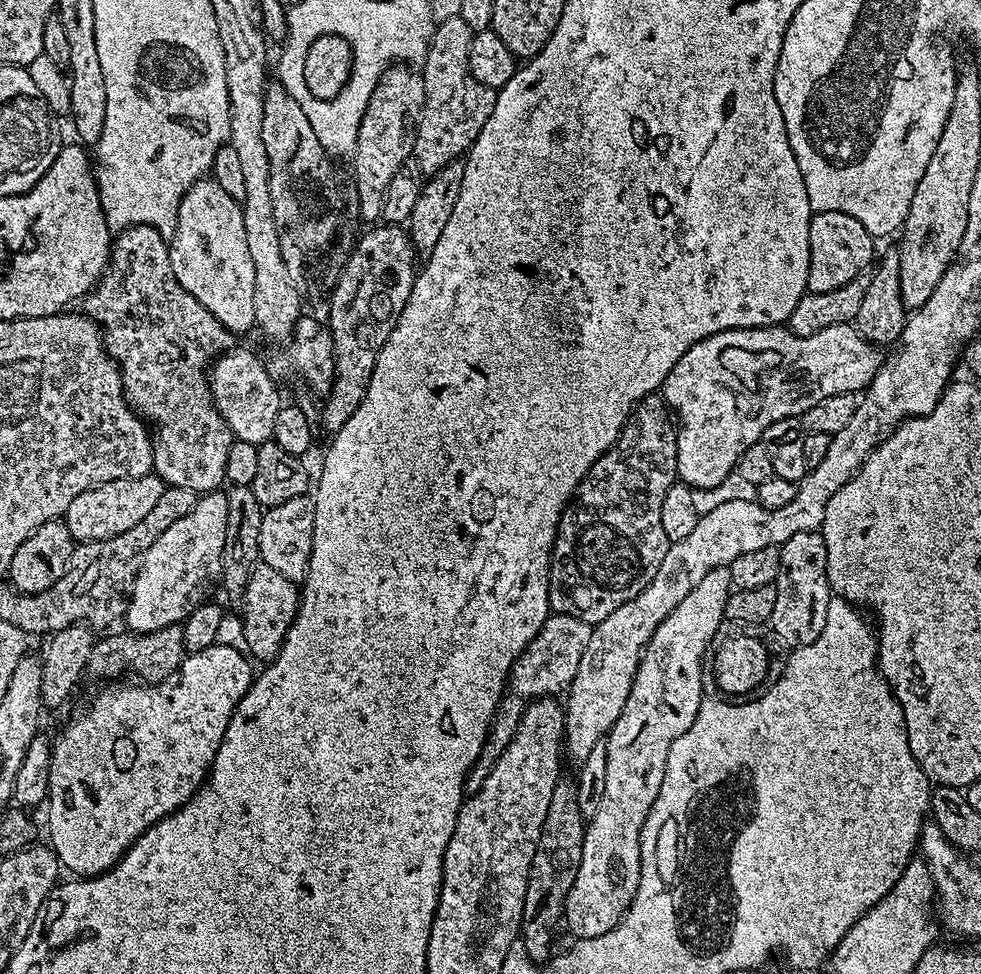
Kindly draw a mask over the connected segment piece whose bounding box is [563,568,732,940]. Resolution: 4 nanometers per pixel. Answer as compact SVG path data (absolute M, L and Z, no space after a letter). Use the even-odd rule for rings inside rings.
M715 568L670 610L670 614L654 630L650 642L645 646L638 670L634 674L634 682L630 686L630 698L626 698L626 706L622 706L622 714L618 714L618 722L614 722L606 737L606 786L602 794L602 802L598 806L598 814L587 821L582 846L582 862L578 866L578 878L574 878L572 892L566 898L563 923L573 932L573 937L585 940L598 938L614 926L628 912L634 894L638 890L637 879L640 875L640 835L646 822L646 814L650 814L650 806L654 806L654 798L658 798L658 790L662 786L662 778L666 774L666 762L670 754L670 746L674 746L674 738L686 734L694 722L700 709L701 700L705 699L704 672L700 669L700 659L704 651L717 639L716 631L725 623L724 602L726 590L732 588L732 579L727 568Z

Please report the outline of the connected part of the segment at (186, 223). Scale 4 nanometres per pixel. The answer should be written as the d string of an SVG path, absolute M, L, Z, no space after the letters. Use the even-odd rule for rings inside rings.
M213 178L195 180L178 206L176 232L170 238L174 278L233 334L255 325L254 265L246 246L241 201L222 190Z

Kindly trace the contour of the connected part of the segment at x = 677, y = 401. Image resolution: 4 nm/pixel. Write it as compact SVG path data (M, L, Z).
M852 324L826 326L826 330L818 330L816 334L810 334L809 336L794 334L791 328L787 326L773 326L771 328L735 328L734 330L726 330L725 332L702 338L702 342L690 346L690 350L686 350L682 354L682 358L678 358L678 362L674 362L674 370L670 370L670 374L666 374L662 389L664 402L674 413L675 419L678 421L676 430L677 477L691 489L718 486L737 467L743 452L748 447L754 446L755 443L761 441L763 431L772 423L792 417L799 418L803 412L810 410L810 406L814 406L818 402L822 402L822 398L830 398L834 394L842 394L843 392L863 393L870 381L876 376L881 375L882 368L880 368L880 363L883 362L884 356L880 352L883 351L877 345L865 340Z

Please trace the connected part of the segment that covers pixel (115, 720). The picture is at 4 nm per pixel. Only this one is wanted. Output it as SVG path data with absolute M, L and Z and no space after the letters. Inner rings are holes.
M217 642L200 652L185 655L184 660L177 669L157 684L146 684L143 682L132 682L136 684L124 684L121 688L108 686L105 692L100 692L88 704L85 712L80 712L72 721L68 728L61 730L52 740L52 757L50 758L50 774L48 775L48 798L46 809L48 808L48 832L52 835L50 846L56 852L61 865L65 869L72 871L71 875L76 878L91 878L100 876L103 872L108 872L119 862L124 851L139 838L150 826L154 826L162 818L166 818L170 813L180 809L181 804L188 801L200 785L208 779L208 770L211 768L214 758L218 754L218 746L222 746L222 738L226 734L226 726L236 709L237 700L244 697L244 692L250 690L254 679L253 661L246 658L243 651L235 652L228 644Z

